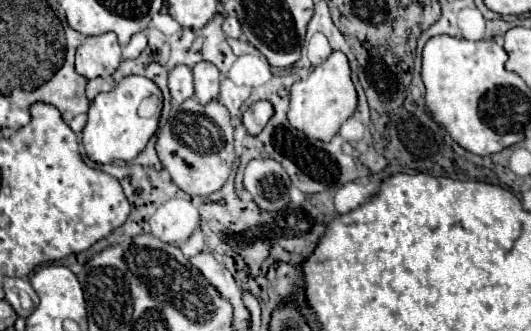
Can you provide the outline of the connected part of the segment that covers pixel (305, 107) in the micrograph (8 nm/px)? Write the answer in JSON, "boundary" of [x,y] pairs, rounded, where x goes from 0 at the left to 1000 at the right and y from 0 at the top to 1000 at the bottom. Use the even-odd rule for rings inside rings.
{"boundary":[[[629,154],[606,196],[599,196],[580,239],[557,245],[546,269],[546,335],[542,335],[542,366],[546,378],[573,402],[584,420],[603,420],[603,426],[621,426],[640,378],[663,353],[670,335],[674,299],[670,299],[670,269],[659,239],[659,196],[655,178],[644,154]]]}

